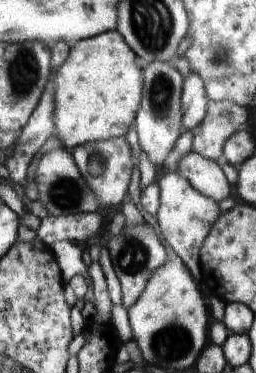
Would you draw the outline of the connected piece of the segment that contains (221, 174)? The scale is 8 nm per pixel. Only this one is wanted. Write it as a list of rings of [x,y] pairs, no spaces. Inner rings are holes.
[[[193,150],[185,154],[176,172],[198,192],[218,203],[230,196],[230,180],[222,166]]]

